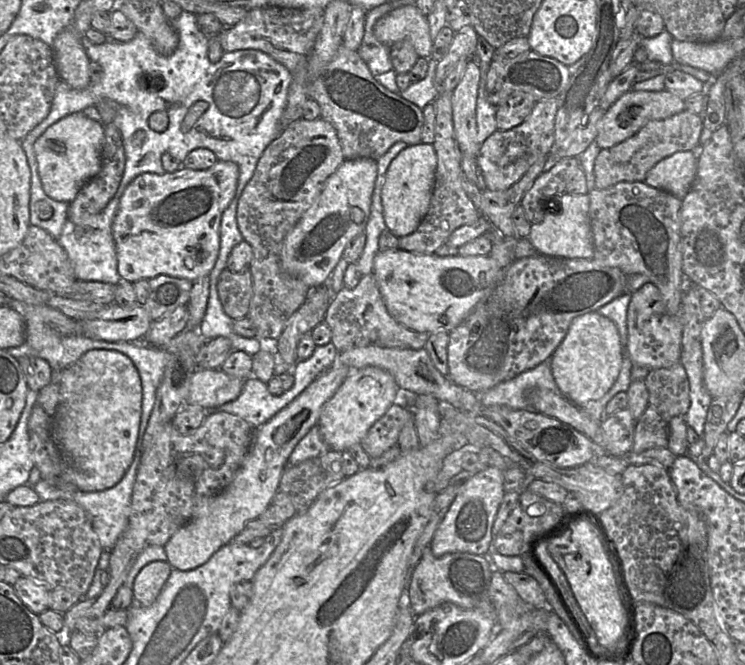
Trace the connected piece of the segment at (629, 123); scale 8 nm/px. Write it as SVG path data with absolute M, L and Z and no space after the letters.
M631 89L606 110L599 123L595 142L600 149L613 147L636 134L649 121L666 119L685 109L685 101L666 89L661 91Z

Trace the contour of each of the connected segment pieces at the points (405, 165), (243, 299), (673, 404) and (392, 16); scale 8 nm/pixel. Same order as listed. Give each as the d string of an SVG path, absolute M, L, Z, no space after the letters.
M416 144L404 148L391 161L385 176L381 200L387 229L396 237L413 233L426 215L433 192L437 156L433 144Z
M225 268L217 281L217 293L227 316L232 319L246 317L253 294L249 268L240 272L232 272Z
M679 362L668 368L650 370L645 383L652 405L666 421L685 416L690 407L690 385L685 368Z
M413 4L402 5L378 19L373 32L377 40L388 47L409 41L419 57L430 57L433 42L428 18Z

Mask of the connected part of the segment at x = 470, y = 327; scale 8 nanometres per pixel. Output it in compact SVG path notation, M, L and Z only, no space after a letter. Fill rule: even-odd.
M536 254L514 261L504 269L502 279L474 307L456 328L449 332L448 378L475 393L535 368L549 360L565 338L572 321L594 312L626 293L627 275L620 269L604 266L593 259L568 259Z

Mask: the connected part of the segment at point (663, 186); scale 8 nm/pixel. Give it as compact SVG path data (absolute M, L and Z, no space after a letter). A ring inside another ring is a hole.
M679 151L653 166L647 173L644 182L682 199L693 185L697 167L696 151Z

